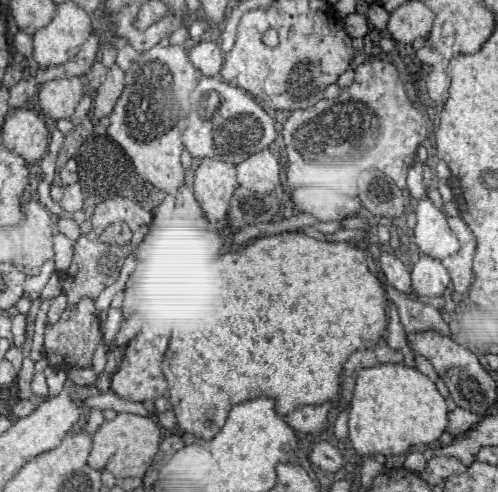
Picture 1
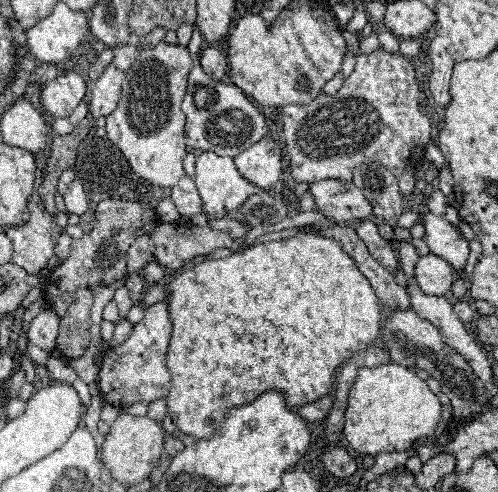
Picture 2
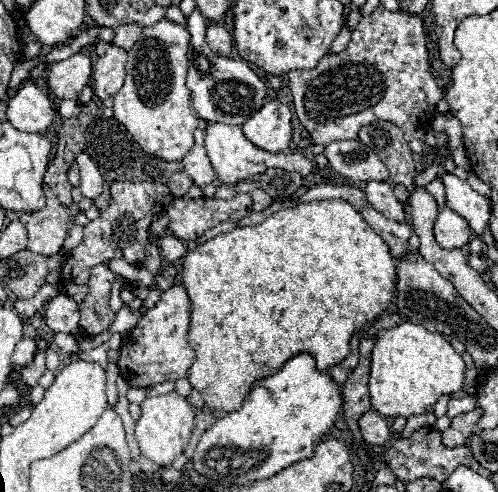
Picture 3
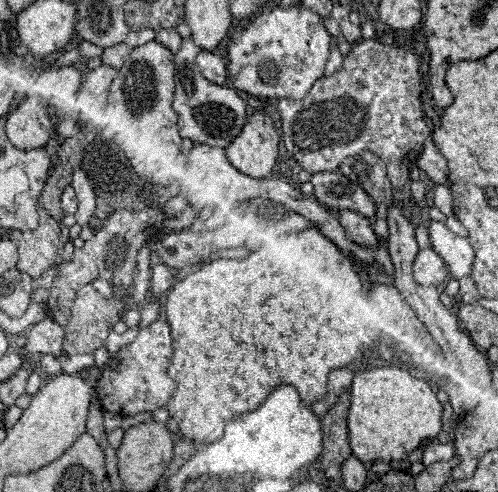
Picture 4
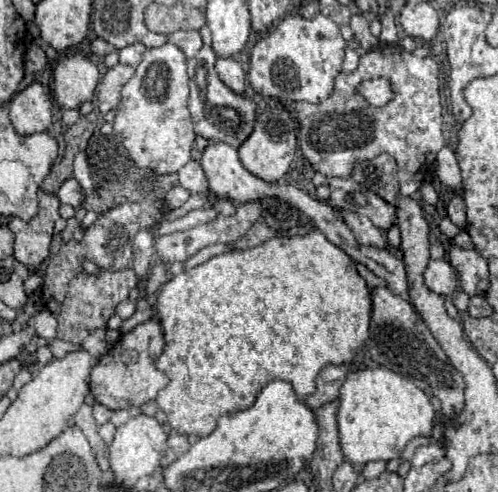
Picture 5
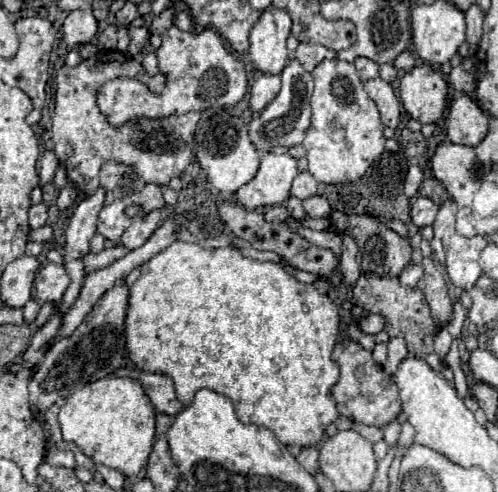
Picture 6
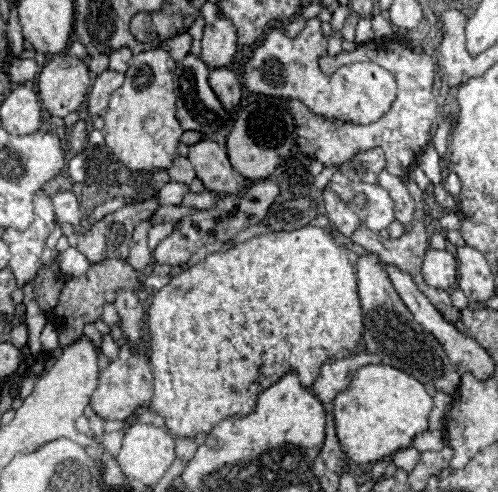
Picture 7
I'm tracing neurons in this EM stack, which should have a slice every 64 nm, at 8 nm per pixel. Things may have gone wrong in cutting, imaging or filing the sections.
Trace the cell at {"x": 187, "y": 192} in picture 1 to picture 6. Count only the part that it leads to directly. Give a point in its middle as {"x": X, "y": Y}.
{"x": 303, "y": 186}

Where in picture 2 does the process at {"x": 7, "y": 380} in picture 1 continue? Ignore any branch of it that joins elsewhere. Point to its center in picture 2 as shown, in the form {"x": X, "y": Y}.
{"x": 3, "y": 368}

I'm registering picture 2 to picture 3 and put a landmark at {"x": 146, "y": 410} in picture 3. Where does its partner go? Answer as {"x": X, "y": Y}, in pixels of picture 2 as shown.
{"x": 118, "y": 432}

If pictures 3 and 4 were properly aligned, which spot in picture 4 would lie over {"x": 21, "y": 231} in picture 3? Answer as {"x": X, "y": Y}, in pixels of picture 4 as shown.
{"x": 12, "y": 249}

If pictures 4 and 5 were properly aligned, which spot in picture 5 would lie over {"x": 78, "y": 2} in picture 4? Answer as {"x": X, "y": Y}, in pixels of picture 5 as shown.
{"x": 98, "y": 0}

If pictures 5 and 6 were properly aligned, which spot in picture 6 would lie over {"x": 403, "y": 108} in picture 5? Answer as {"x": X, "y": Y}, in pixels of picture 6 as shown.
{"x": 94, "y": 116}

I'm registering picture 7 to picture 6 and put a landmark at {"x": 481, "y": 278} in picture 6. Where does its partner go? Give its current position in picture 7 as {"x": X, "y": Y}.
{"x": 8, "y": 270}

